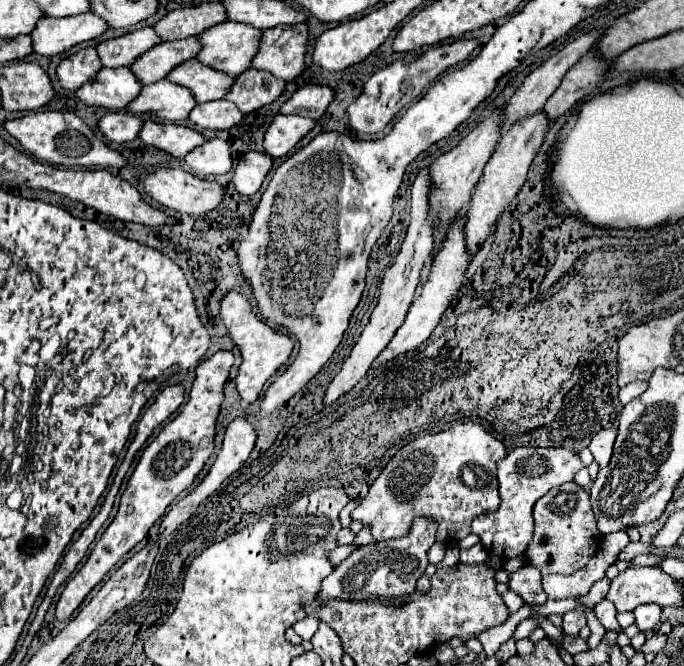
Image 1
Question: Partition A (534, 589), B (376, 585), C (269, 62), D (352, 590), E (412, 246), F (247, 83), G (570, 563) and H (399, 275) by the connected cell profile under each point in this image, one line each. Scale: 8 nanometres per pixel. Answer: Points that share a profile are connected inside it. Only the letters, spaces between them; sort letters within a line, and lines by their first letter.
A
B D
C
E H
F
G

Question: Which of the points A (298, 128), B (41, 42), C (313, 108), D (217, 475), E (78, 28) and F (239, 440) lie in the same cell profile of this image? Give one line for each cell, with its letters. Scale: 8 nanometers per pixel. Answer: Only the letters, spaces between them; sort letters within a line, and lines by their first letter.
A
B E
C
D F

